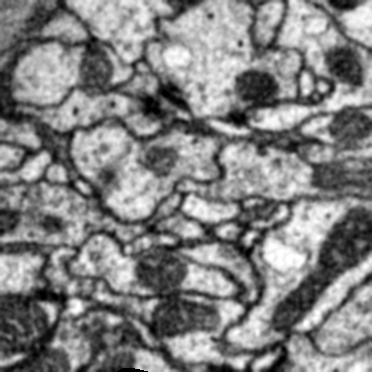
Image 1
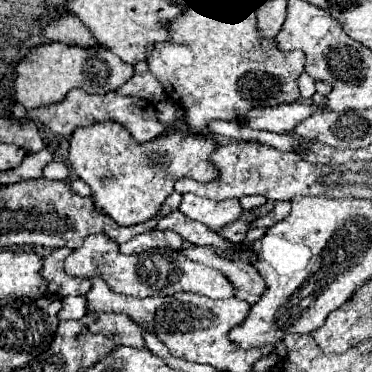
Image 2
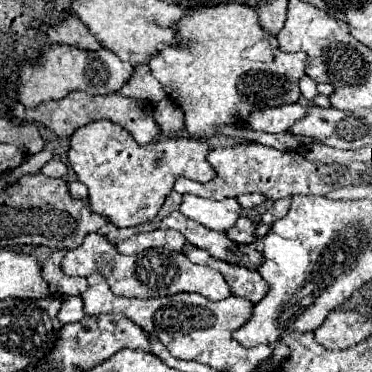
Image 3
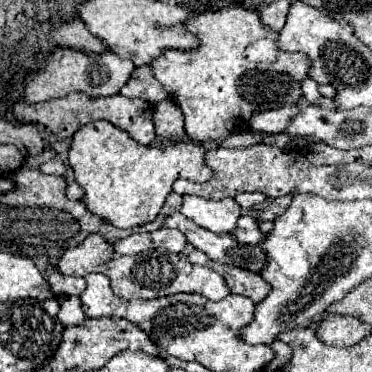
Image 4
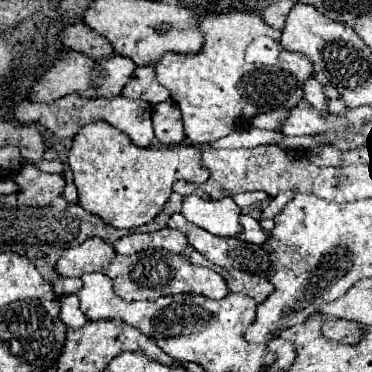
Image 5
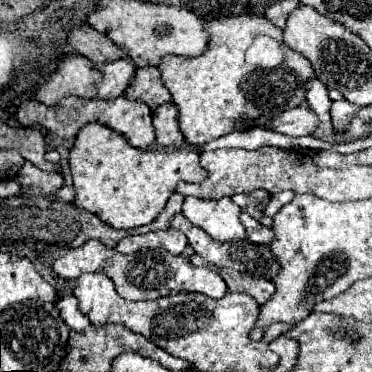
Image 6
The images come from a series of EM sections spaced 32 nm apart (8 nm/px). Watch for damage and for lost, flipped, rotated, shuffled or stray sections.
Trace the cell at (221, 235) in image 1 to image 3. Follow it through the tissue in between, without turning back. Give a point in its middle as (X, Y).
(242, 232)

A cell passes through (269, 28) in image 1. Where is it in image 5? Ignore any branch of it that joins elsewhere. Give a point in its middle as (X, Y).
(275, 15)

